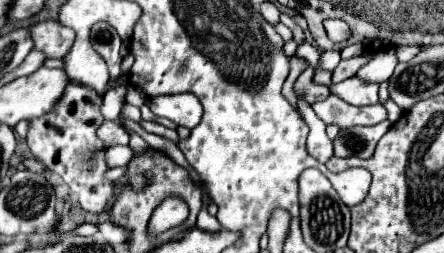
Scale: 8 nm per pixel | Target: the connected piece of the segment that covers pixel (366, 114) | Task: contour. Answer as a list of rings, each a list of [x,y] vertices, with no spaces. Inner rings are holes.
[[[330,94],[326,100],[312,104],[316,116],[324,124],[336,124],[338,128],[352,128],[352,126],[372,126],[386,120],[386,110],[378,106],[352,106]]]

